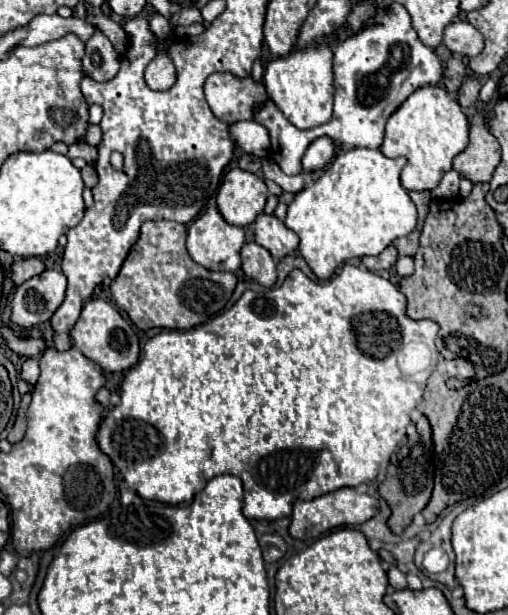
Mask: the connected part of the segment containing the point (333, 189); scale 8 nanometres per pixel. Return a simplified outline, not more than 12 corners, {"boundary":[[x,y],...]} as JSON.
{"boundary":[[354,147],[284,223],[320,281],[416,227],[404,157]]}

